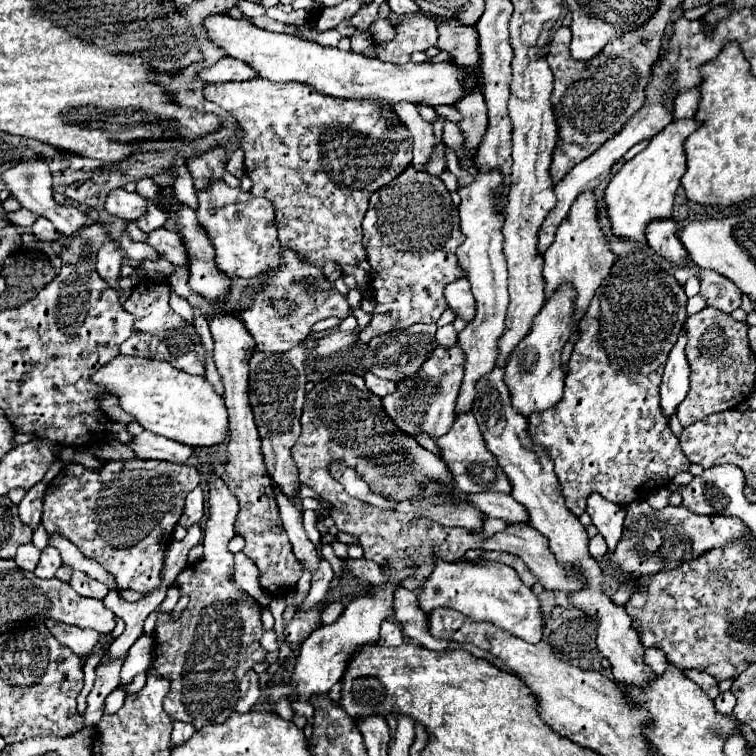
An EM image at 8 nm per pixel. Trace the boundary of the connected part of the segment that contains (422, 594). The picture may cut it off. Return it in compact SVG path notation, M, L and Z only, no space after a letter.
M433 558L433 570L427 580L415 590L415 596L423 612L431 612L439 606L453 608L471 620L493 624L525 642L541 640L543 618L539 612L539 600L507 564L491 560L471 562L465 558L447 562L441 558Z

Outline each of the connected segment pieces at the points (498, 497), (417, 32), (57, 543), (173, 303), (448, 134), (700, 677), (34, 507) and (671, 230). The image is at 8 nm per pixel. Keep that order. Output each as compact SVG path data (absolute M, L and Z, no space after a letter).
M487 490L487 492L477 492L477 494L467 494L467 500L471 504L475 504L485 516L503 518L509 524L527 522L527 512L523 512L523 508L519 508L519 502L515 502L511 494Z
M423 10L401 14L395 24L395 38L387 42L375 42L375 54L381 62L405 64L417 50L435 46L437 28L435 18Z
M51 534L51 536L49 536L49 546L57 548L57 550L61 552L61 558L63 558L63 564L65 564L65 566L69 566L69 568L73 568L73 570L81 570L81 572L85 572L85 574L91 574L95 580L107 584L109 588L117 588L113 576L111 576L101 564L97 564L95 560L89 560L87 556L83 556L69 540L65 540L65 536L61 536L61 534Z
M173 292L170 296L169 304L181 318L185 318L187 322L193 324L193 320L195 320L195 318L193 318L193 308L191 308L181 296L175 296L175 292Z
M445 120L443 122L443 132L445 132L445 144L451 146L457 152L457 156L463 156L463 152L459 152L459 144L463 144L463 136L459 136L457 124Z
M685 670L685 676L691 678L695 684L699 684L699 688L713 700L717 694L719 694L719 688L717 688L717 680L707 674L707 672L699 672L699 670Z
M39 482L39 484L31 486L27 490L27 494L23 496L23 500L19 502L19 516L31 528L37 528L37 524L41 522L41 508L43 508L45 490L47 490L45 482Z
M655 220L651 228L647 228L647 244L673 266L687 266L687 250L677 238L675 220Z

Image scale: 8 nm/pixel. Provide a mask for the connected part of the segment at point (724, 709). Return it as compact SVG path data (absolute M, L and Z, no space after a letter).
M721 692L715 700L715 708L717 712L721 714L727 714L727 712L733 712L733 706L735 706L735 696L731 692Z

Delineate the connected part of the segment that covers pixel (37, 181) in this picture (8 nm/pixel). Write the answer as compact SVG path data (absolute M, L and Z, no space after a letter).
M21 160L21 162L17 162L15 166L11 166L9 170L3 172L3 184L11 192L11 196L19 200L19 204L23 208L27 208L39 216L47 216L55 224L57 232L61 232L65 236L75 234L83 224L87 224L87 216L79 208L77 208L77 212L67 212L65 206L59 206L55 202L53 190L51 190L53 176L51 176L47 160Z

